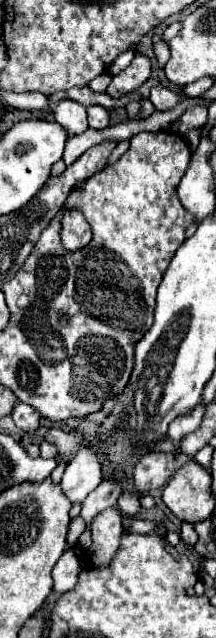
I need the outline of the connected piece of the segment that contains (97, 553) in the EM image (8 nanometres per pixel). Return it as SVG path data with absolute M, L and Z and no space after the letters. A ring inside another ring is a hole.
M106 509L98 517L94 517L88 529L92 531L92 547L88 549L90 563L92 565L110 563L124 533L122 515L118 513L118 509Z

